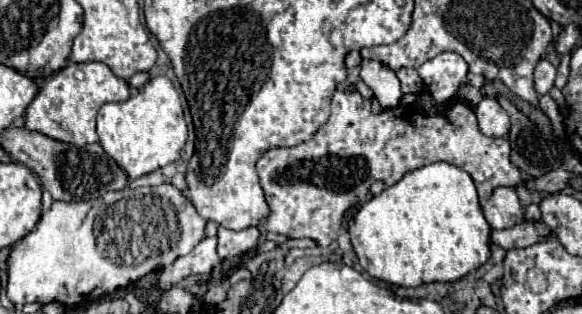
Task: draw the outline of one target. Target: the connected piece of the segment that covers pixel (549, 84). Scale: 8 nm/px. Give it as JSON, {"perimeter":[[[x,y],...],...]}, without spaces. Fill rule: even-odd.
{"perimeter":[[[542,59],[542,61],[536,65],[536,71],[534,71],[536,91],[538,91],[540,95],[550,93],[550,89],[554,87],[554,79],[556,79],[556,67],[554,67],[548,59]]]}

